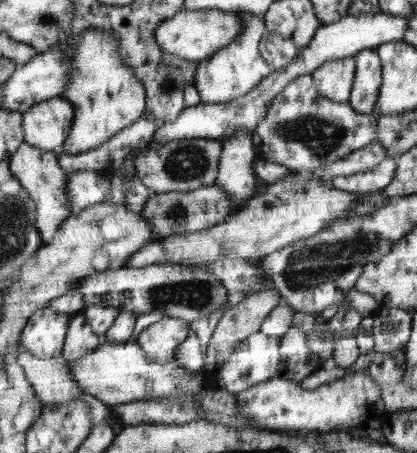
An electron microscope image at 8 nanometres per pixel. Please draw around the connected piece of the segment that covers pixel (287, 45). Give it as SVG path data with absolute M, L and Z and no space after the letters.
M267 31L263 33L259 45L260 54L275 70L286 67L297 57L297 44L290 38L284 38L278 33Z

